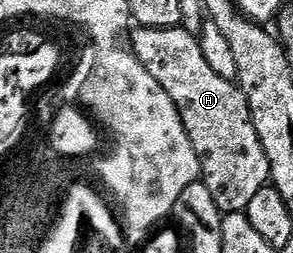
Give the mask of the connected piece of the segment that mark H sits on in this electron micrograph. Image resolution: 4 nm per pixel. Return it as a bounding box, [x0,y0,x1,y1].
[131,27,270,214]

